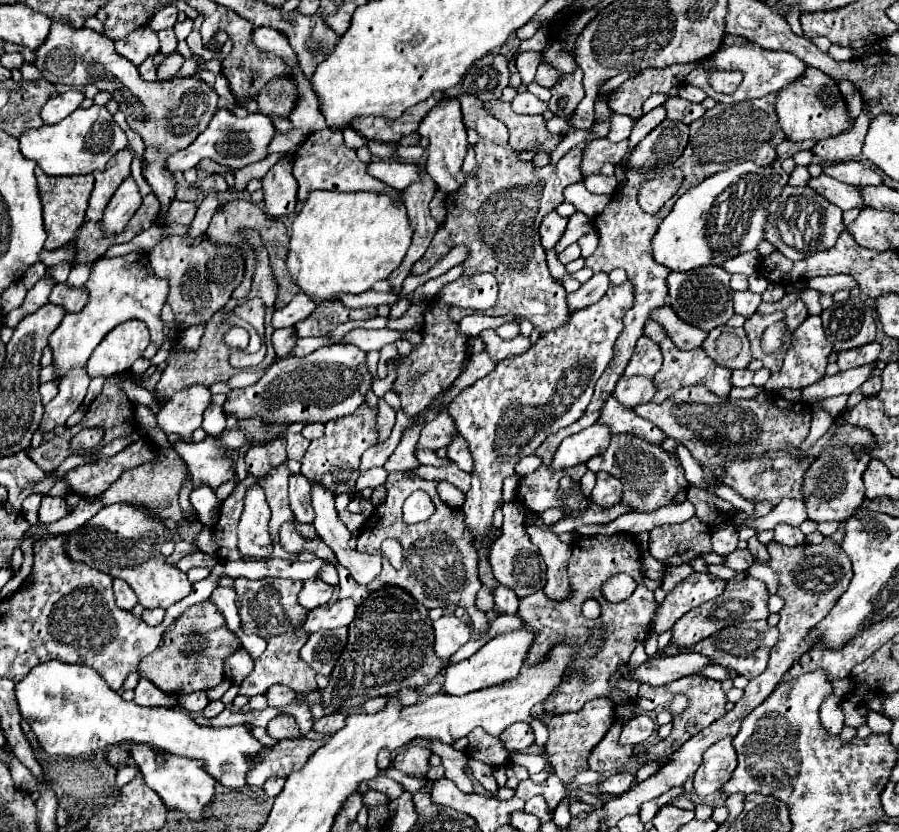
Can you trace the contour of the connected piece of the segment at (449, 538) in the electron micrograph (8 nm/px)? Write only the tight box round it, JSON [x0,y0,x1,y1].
[357,473,489,637]

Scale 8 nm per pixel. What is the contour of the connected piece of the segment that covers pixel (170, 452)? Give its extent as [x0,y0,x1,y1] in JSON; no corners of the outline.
[101,447,205,542]

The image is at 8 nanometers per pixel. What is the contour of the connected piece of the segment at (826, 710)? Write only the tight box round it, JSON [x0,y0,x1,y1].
[819,695,843,735]

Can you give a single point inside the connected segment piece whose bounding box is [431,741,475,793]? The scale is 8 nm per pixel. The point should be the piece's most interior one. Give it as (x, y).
(454, 762)

